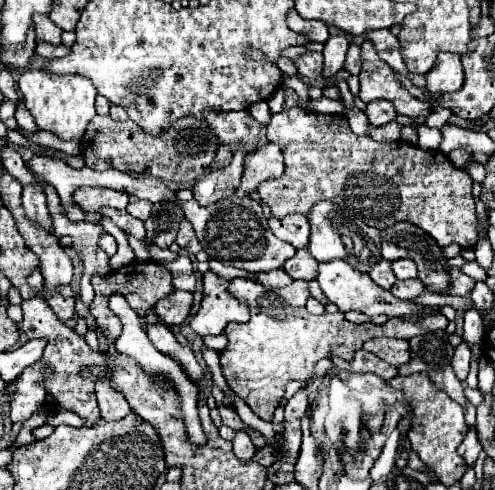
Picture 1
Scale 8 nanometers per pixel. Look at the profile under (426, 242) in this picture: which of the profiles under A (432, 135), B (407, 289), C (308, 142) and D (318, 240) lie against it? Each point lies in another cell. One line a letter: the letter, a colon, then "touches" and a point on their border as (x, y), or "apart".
A: apart
B: touches (422, 282)
C: touches (419, 228)
D: touches (380, 244)

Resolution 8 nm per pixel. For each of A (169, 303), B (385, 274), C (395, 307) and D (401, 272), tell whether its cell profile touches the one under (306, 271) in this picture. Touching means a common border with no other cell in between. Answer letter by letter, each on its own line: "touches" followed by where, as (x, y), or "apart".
A: apart
B: apart
C: touches (316, 270)
D: apart

